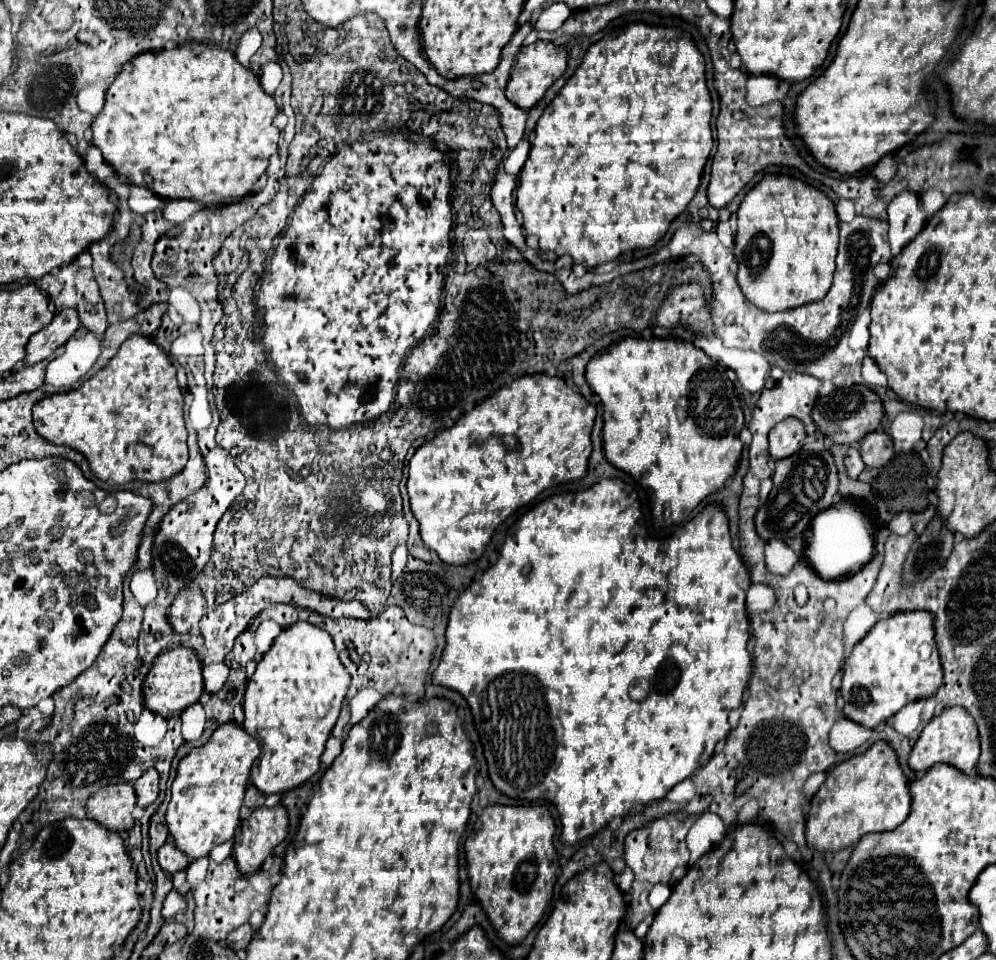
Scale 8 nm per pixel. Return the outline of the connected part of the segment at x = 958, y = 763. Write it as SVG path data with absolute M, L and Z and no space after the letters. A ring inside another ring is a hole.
M948 707L922 729L922 733L912 749L908 765L920 773L920 771L930 769L936 763L948 763L964 773L972 773L978 757L980 757L980 737L978 737L976 721L972 721L972 715L966 709Z

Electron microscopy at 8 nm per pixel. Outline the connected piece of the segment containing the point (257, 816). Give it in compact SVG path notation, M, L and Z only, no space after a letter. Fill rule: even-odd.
M276 805L276 807L256 807L252 811L252 815L242 821L240 835L234 837L234 855L236 855L236 863L240 867L240 873L250 875L250 873L254 873L254 871L258 871L262 867L264 859L286 837L288 821L290 821L288 819L288 811L282 805Z

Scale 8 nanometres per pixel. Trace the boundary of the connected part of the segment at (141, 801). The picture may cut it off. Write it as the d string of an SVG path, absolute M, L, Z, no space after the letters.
M148 769L136 781L134 789L136 789L136 795L138 795L138 807L148 807L150 803L156 801L156 797L158 797L158 779L160 779L158 771Z

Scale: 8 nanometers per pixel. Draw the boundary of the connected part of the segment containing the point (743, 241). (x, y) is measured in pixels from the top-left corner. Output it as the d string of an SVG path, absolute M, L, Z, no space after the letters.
M766 173L738 209L734 257L746 299L764 311L784 311L824 299L832 285L838 223L834 203L824 191L792 175Z

